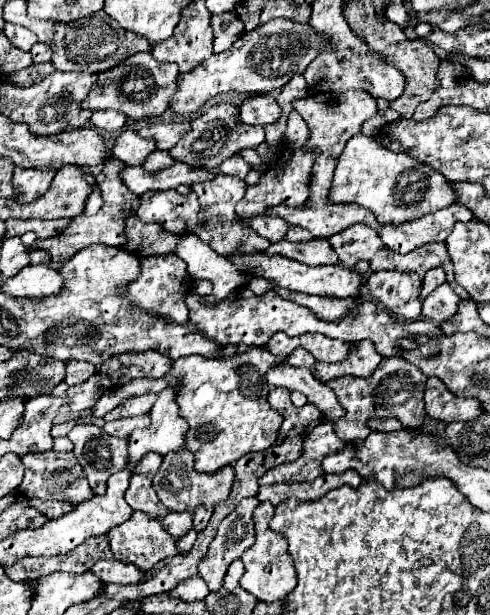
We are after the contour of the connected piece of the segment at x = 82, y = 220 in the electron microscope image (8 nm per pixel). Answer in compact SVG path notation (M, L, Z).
M109 158L103 164L103 170L97 174L97 184L101 188L101 196L103 196L103 210L99 210L95 216L77 216L73 218L73 222L59 232L59 236L51 236L45 240L37 240L35 246L43 248L49 252L49 256L53 258L53 268L59 268L63 262L67 262L71 256L75 256L81 248L93 246L93 244L105 244L105 246L115 246L121 248L125 236L123 236L123 220L127 216L133 216L139 208L139 196L133 194L125 182L121 180L121 172L123 172L125 164L117 158Z

